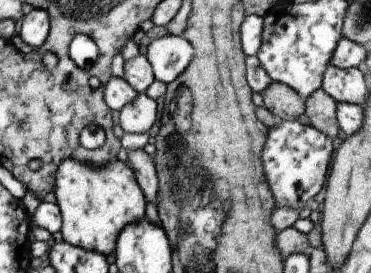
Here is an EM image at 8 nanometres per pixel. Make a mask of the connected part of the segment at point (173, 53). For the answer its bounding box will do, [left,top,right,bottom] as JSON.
[142,36,191,85]

